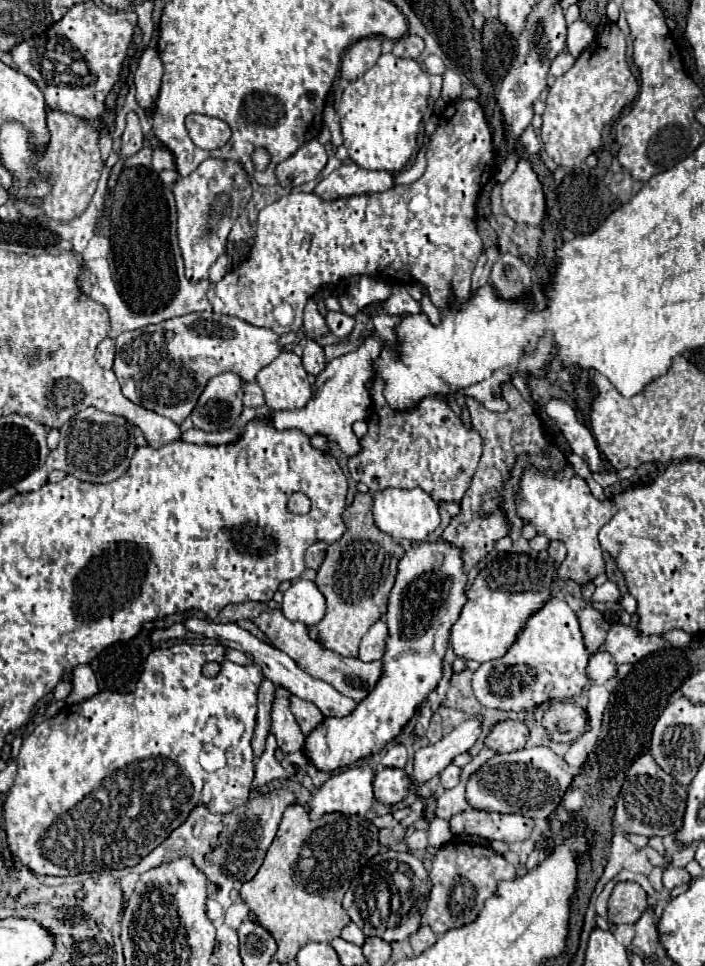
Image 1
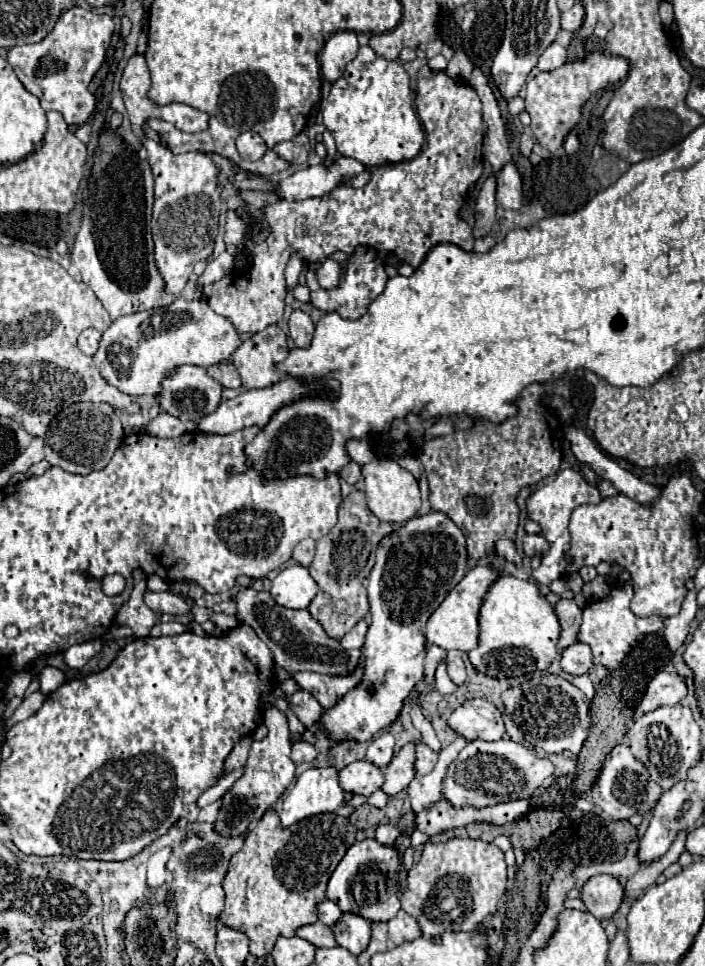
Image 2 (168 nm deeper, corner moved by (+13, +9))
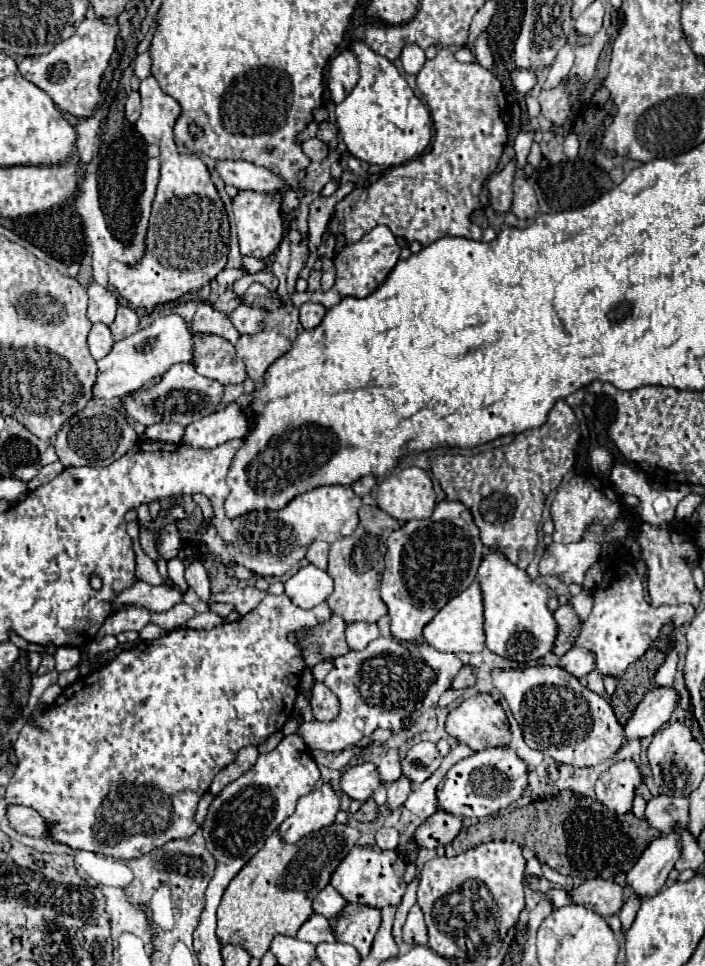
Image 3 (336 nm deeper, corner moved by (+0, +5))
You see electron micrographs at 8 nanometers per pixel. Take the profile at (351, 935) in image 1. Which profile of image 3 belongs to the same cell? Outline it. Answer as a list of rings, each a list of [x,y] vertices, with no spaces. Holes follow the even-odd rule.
[[[329,885],[317,895],[317,901],[313,901],[315,913],[319,913],[327,919],[335,919],[343,911],[345,905],[347,905],[347,901]]]

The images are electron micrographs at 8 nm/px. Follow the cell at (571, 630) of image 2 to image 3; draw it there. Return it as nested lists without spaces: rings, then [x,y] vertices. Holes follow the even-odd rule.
[[[567,603],[555,611],[555,621],[559,625],[559,635],[557,635],[557,645],[555,645],[553,653],[561,657],[575,645],[579,631],[581,631],[581,619],[575,613],[575,609]]]

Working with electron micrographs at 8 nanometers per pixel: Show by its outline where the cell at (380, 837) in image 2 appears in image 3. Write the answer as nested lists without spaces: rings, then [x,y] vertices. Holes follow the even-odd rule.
[[[379,829],[375,835],[375,841],[381,849],[395,849],[399,845],[399,833],[397,829]]]

